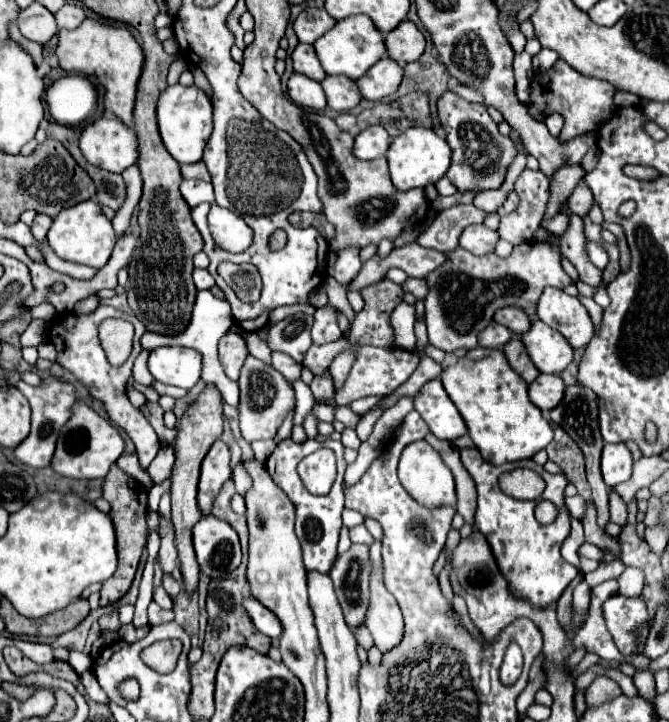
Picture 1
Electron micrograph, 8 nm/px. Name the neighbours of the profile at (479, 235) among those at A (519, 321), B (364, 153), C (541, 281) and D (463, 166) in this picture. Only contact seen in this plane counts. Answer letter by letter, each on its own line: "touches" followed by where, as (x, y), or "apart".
A: apart
B: apart
C: touches (473, 253)
D: apart

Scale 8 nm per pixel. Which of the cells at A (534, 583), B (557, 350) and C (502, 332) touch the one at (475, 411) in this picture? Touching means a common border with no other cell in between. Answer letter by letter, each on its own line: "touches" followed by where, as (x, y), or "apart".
A: touches (502, 463)
B: apart
C: touches (490, 347)

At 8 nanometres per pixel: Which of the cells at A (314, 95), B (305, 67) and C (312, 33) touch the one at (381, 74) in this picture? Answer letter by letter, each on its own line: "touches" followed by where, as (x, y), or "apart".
A: apart
B: apart
C: apart

